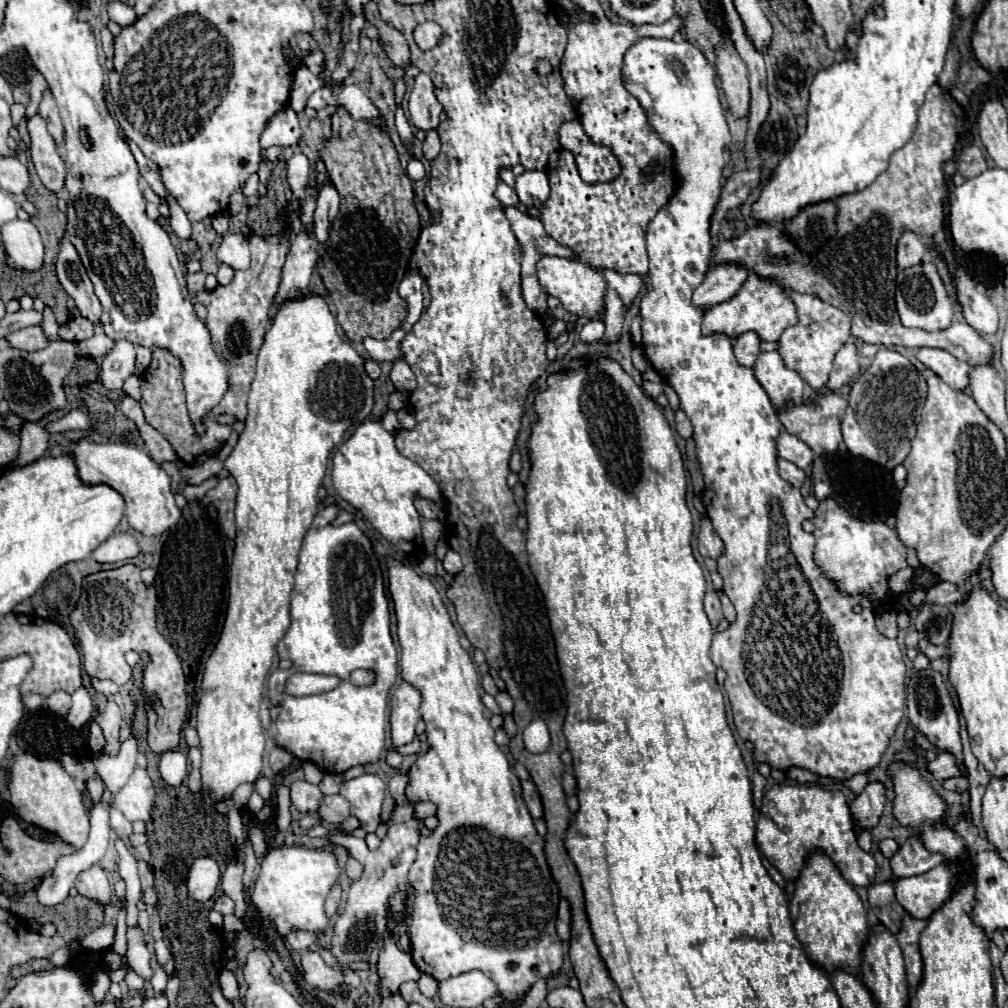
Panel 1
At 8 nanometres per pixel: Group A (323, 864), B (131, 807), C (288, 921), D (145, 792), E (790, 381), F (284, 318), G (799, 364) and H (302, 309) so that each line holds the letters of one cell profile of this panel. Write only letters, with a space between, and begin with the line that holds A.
A C
B D
E
F H
G

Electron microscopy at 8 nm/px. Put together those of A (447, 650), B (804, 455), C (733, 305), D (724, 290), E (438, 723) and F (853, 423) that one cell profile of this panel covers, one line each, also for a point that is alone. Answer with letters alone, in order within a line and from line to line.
A E
B
C
D
F

